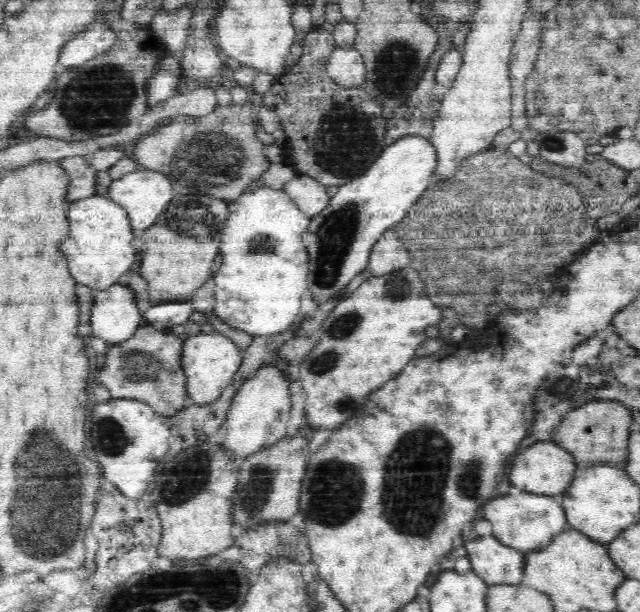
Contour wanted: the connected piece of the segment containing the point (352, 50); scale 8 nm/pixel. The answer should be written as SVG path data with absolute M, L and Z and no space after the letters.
M355 46L335 48L327 61L329 76L344 88L356 88L365 81L366 68L363 57Z

